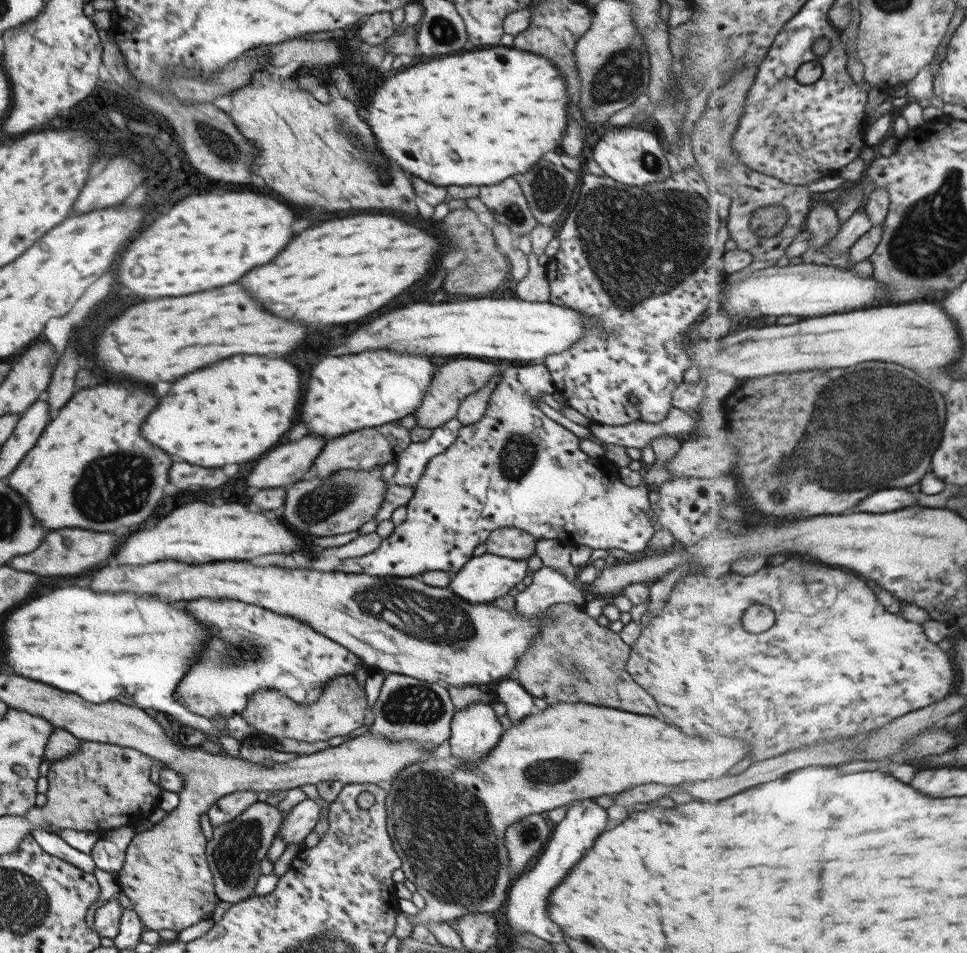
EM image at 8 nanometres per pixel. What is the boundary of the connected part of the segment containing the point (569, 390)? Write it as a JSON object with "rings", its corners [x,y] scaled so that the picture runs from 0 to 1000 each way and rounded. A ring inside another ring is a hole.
{"rings":[[[716,173],[713,174],[713,179],[707,179],[707,183],[694,180],[693,187],[664,196],[648,195],[642,193],[641,190],[635,190],[629,185],[606,183],[602,187],[598,213],[589,222],[585,233],[583,233],[581,241],[577,243],[576,251],[579,252],[579,260],[572,271],[564,277],[564,283],[565,294],[567,294],[569,300],[568,317],[571,320],[584,322],[606,332],[606,335],[604,335],[604,342],[606,342],[604,356],[598,356],[594,362],[579,370],[563,375],[562,381],[571,395],[574,409],[578,410],[587,420],[589,427],[598,430],[602,437],[606,437],[614,445],[643,447],[643,445],[651,445],[651,443],[658,442],[680,444],[687,441],[696,427],[695,411],[705,403],[707,390],[714,388],[719,391],[716,377],[707,368],[709,355],[718,352],[718,341],[728,333],[728,327],[732,323],[736,323],[736,319],[743,319],[743,323],[745,323],[747,311],[749,311],[749,296],[751,296],[751,291],[754,290],[750,282],[750,267],[759,257],[756,240],[754,239],[754,229],[759,208],[746,199],[750,188],[751,184],[738,184],[730,176],[720,177]],[[610,336],[623,338],[625,340],[623,345],[616,345],[614,341],[608,343]],[[651,413],[658,416],[660,423],[654,423],[649,419]]]}

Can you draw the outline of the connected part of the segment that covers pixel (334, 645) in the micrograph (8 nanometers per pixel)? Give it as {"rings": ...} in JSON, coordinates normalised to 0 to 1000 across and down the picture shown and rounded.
{"rings":[[[213,626],[193,632],[190,642],[199,644],[203,651],[209,651],[209,655],[215,659],[217,669],[214,669],[212,680],[202,686],[200,697],[182,719],[181,731],[182,737],[190,743],[215,756],[250,749],[255,745],[257,733],[265,724],[285,724],[308,740],[323,740],[332,732],[333,720],[337,720],[341,714],[367,709],[371,700],[378,699],[370,688],[362,685],[362,682],[350,674],[335,668],[335,665],[323,660],[321,656],[298,645],[285,644],[263,633],[246,629]]]}

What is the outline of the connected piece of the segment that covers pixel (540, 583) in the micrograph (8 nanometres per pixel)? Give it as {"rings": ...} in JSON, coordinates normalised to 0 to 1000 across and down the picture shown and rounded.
{"rings":[[[562,592],[558,598],[551,601],[543,619],[533,626],[532,637],[536,643],[550,647],[577,633],[596,633],[601,637],[605,634],[602,618],[592,614],[577,597]]]}

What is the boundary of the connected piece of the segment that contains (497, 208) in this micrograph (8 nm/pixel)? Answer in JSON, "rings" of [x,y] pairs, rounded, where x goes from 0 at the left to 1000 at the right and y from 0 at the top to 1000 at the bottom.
{"rings":[[[532,187],[496,196],[495,208],[503,218],[512,222],[511,232],[525,239],[533,249],[547,247],[556,238],[537,191]]]}

